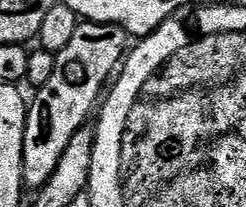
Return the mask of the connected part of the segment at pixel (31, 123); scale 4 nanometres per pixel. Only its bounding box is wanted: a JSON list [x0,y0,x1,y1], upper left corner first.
[23,22,128,190]

